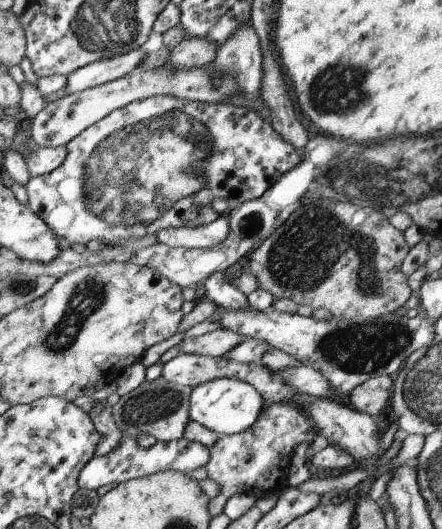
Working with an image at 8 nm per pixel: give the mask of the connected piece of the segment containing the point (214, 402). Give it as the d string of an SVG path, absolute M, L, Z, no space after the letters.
M219 378L196 385L188 395L188 416L208 430L230 436L246 430L262 410L263 398L250 384L235 378Z

